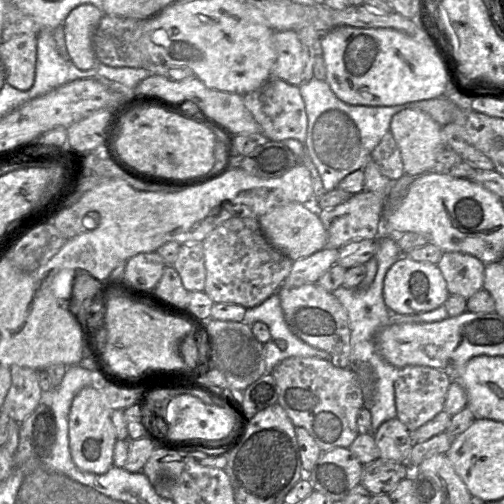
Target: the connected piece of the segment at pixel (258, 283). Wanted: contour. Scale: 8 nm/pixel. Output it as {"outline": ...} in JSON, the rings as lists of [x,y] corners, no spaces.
{"outline":[[[232,217],[202,243],[206,267],[203,292],[214,303],[234,303],[246,309],[258,306],[277,293],[292,269],[293,261],[268,242],[255,217]]]}

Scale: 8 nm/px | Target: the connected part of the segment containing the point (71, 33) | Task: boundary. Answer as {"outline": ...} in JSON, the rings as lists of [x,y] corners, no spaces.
{"outline":[[[82,4],[74,8],[64,22],[69,58],[80,70],[90,70],[100,64],[94,53],[92,37],[103,15],[96,6]]]}

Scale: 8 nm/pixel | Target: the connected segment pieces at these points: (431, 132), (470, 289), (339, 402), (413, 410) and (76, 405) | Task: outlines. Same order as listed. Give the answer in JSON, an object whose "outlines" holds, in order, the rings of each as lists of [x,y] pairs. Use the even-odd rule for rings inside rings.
{"outlines":[[[[403,109],[396,113],[390,123],[392,133],[401,152],[402,163],[406,174],[419,176],[432,171],[438,153],[446,147],[442,140],[442,126],[429,114],[419,109]]],[[[443,252],[436,265],[451,295],[468,299],[483,288],[486,264],[472,255],[461,252]]],[[[289,357],[271,371],[278,387],[277,403],[295,427],[308,431],[323,451],[349,447],[359,435],[357,416],[364,407],[362,390],[352,367],[339,368],[316,357]]],[[[411,365],[398,371],[394,383],[397,418],[410,432],[444,410],[444,403],[452,378],[445,372],[429,366]]],[[[86,386],[74,397],[68,424],[69,449],[76,467],[93,474],[104,474],[113,466],[116,432],[111,420],[112,409],[104,394],[96,388]]]]}

